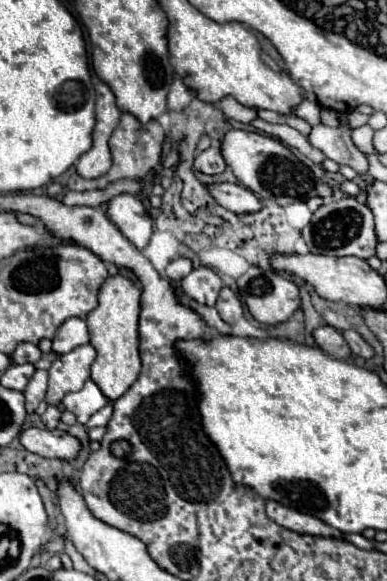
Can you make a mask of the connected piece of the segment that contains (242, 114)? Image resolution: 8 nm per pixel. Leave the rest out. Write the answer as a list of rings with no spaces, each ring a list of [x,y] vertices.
[[[225,97],[225,101],[219,101],[217,107],[221,107],[229,119],[235,119],[235,121],[241,121],[241,123],[247,123],[247,125],[249,125],[253,119],[257,119],[257,113],[255,113],[253,109],[243,107],[241,103],[233,101],[231,97]]]

